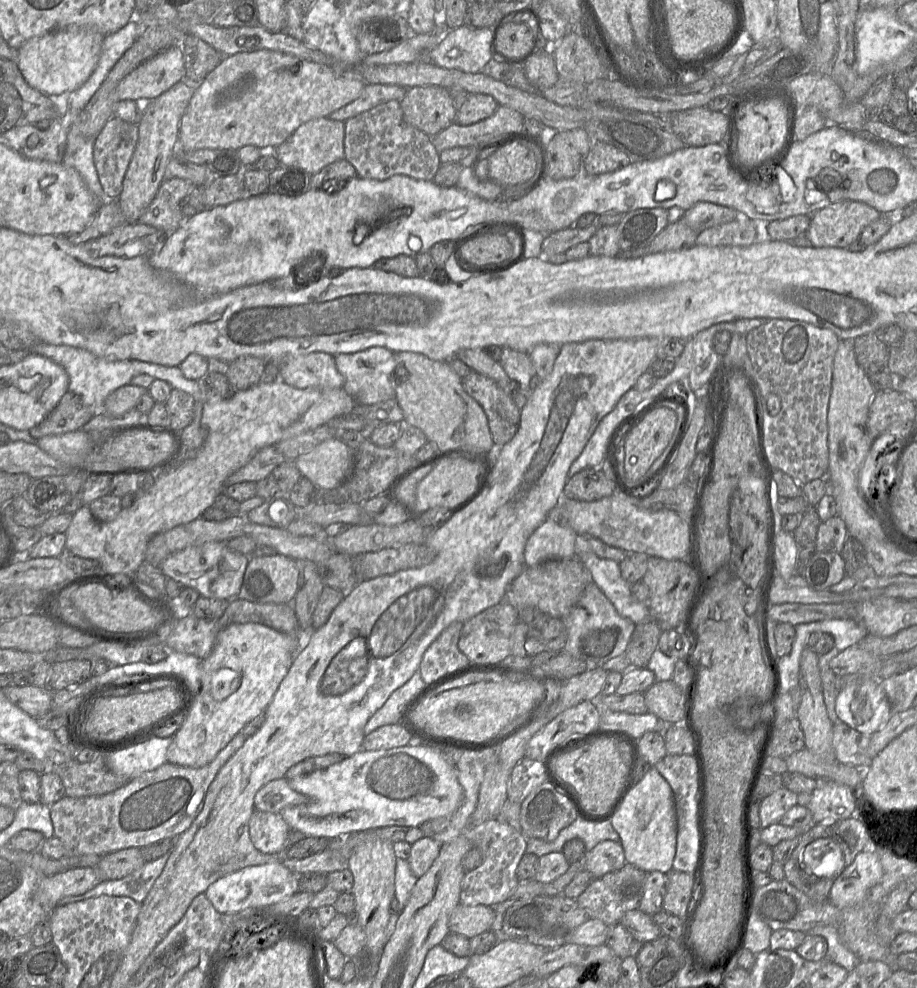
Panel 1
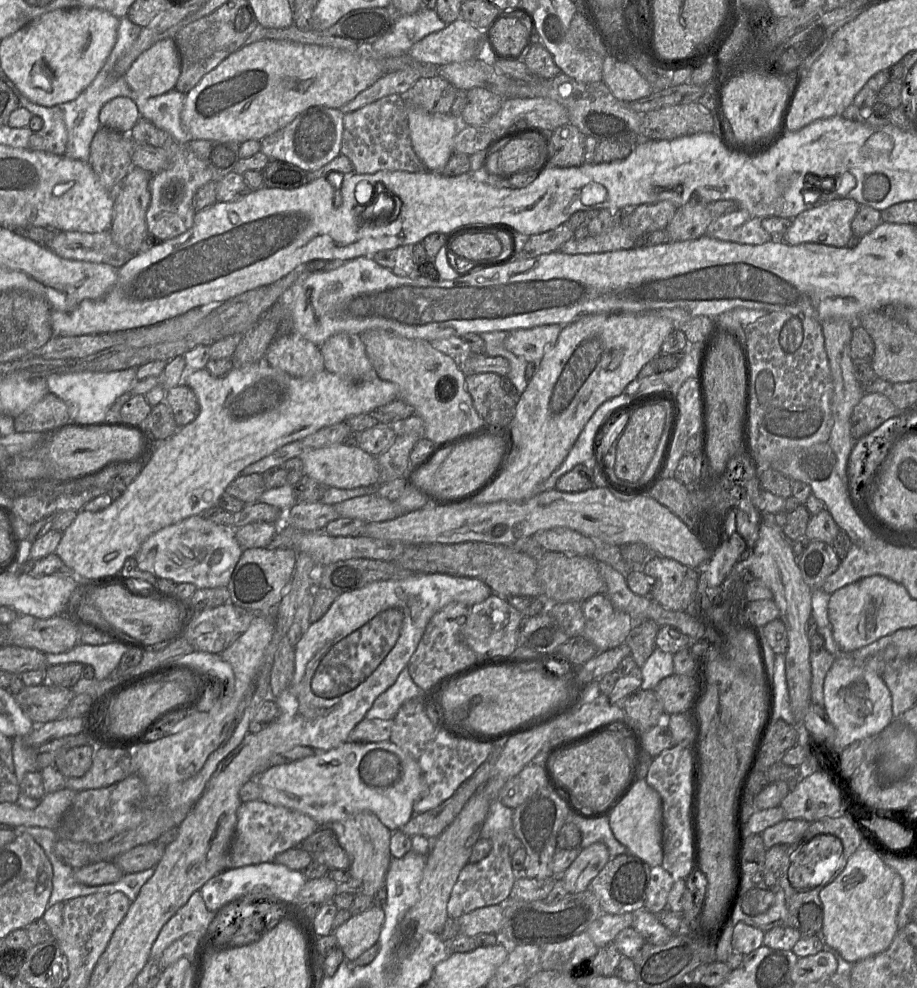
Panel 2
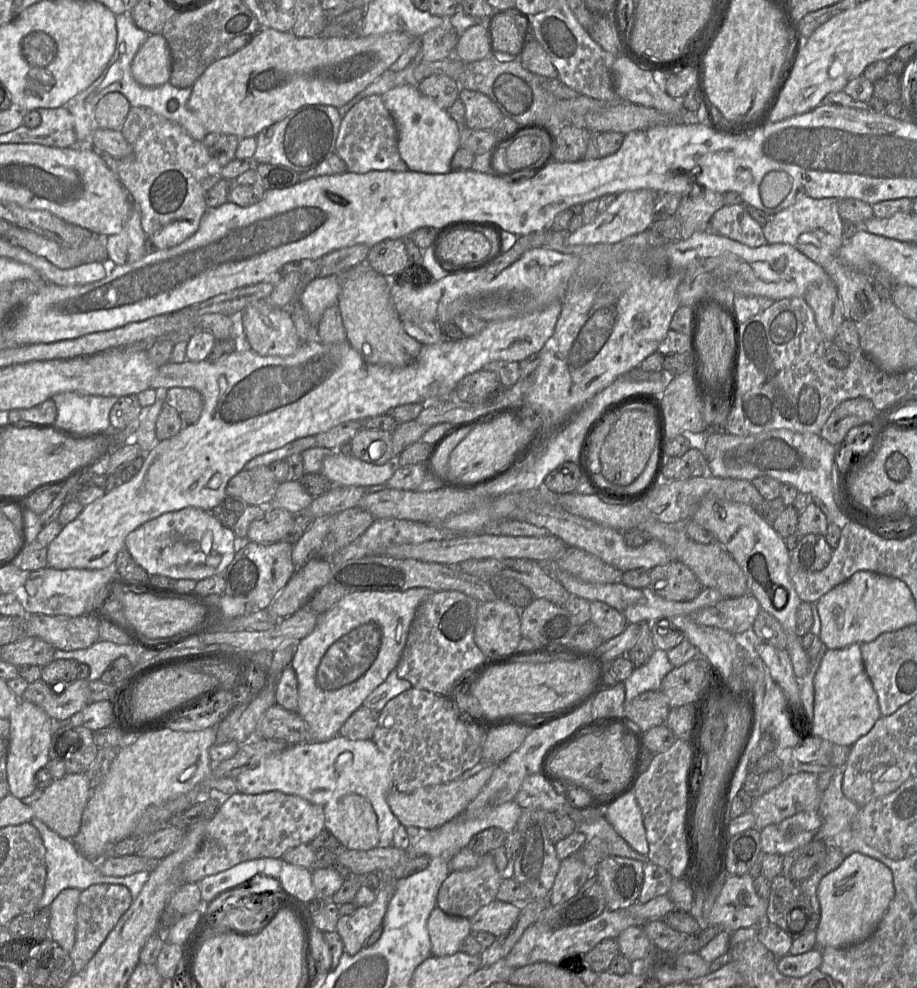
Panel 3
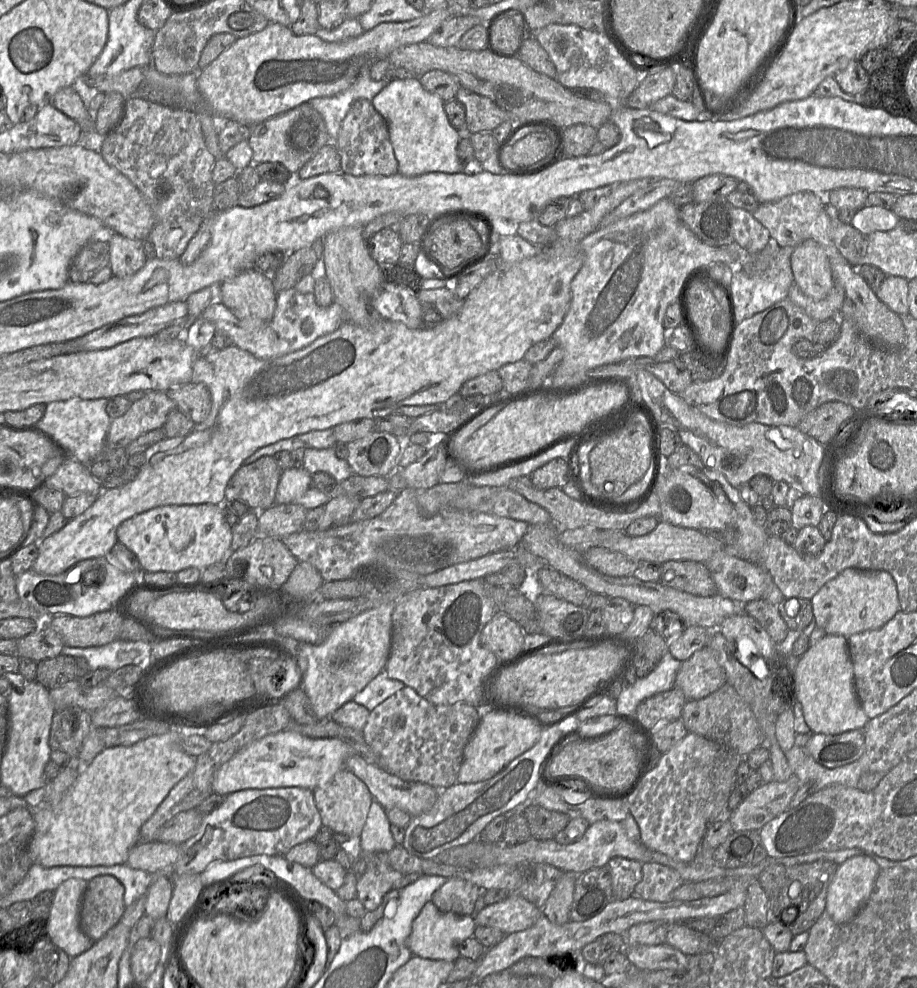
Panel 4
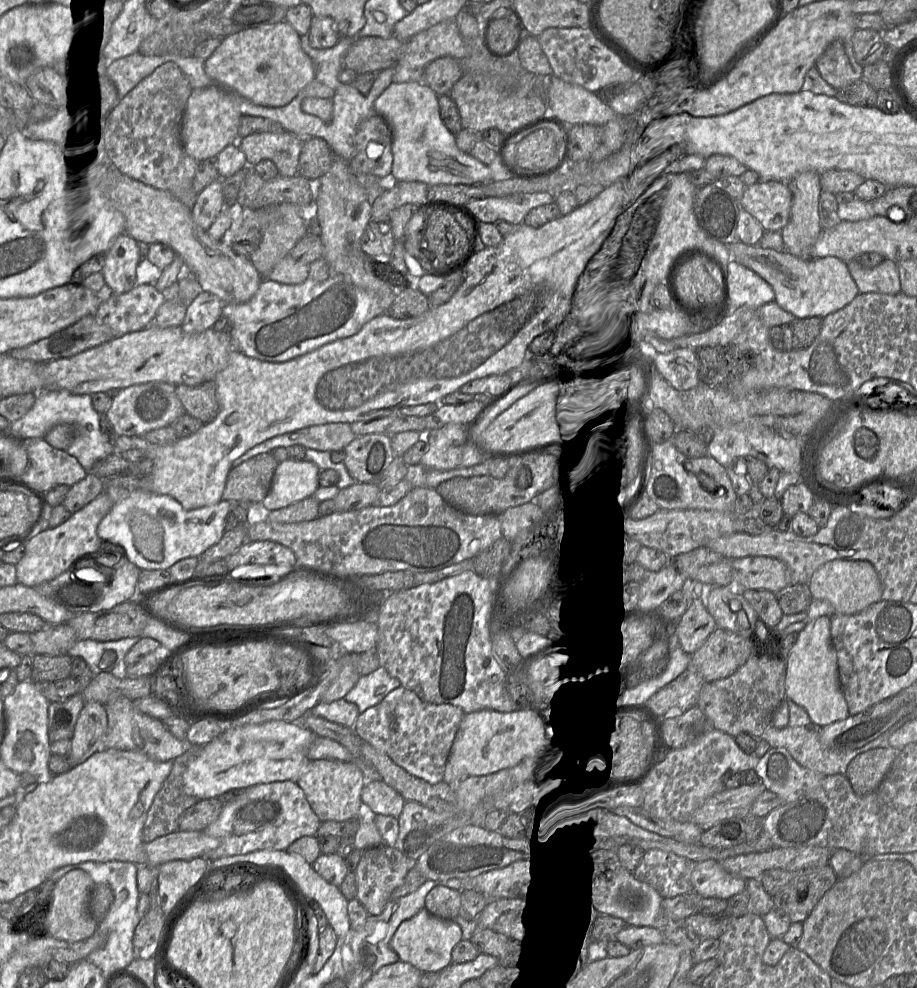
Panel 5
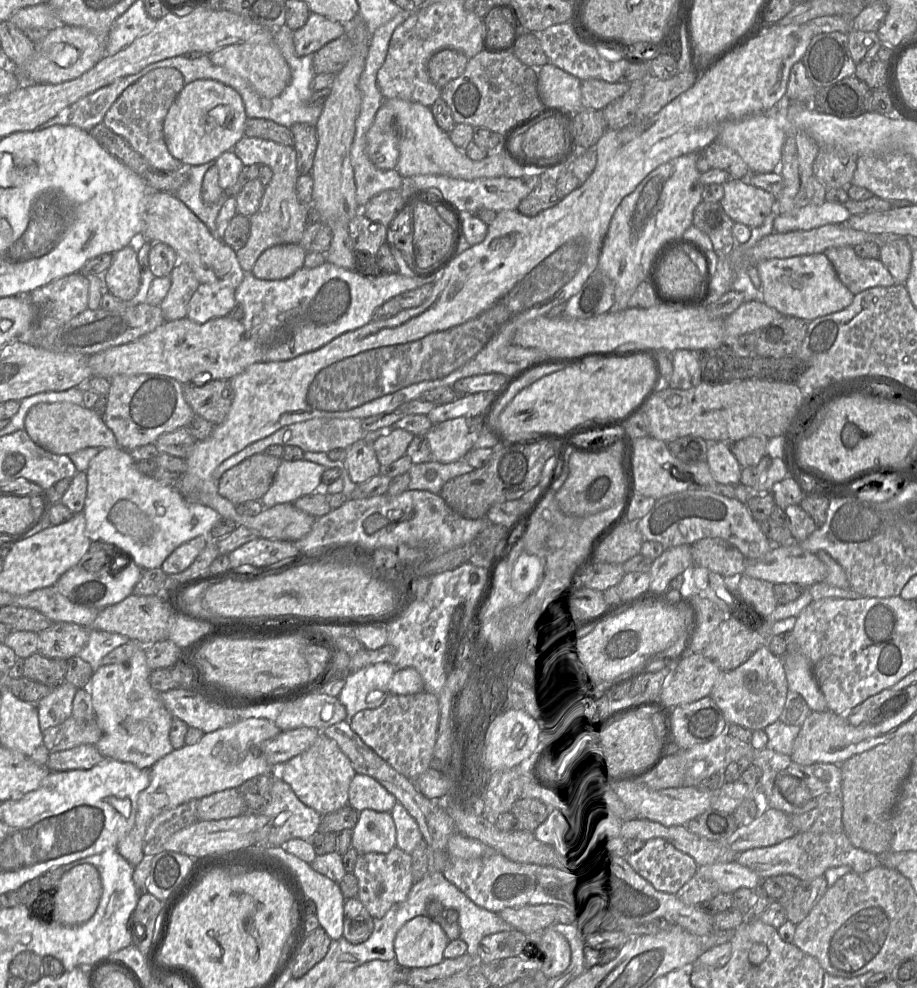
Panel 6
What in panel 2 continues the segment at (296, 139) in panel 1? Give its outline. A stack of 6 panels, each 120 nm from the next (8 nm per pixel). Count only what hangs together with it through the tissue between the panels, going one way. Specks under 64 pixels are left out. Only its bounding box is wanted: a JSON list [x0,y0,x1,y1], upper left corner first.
[260,106,344,172]

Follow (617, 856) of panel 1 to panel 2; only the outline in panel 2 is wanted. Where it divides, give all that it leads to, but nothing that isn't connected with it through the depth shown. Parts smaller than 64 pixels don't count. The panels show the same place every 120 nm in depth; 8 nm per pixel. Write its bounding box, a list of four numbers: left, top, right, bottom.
[557,842,610,893]

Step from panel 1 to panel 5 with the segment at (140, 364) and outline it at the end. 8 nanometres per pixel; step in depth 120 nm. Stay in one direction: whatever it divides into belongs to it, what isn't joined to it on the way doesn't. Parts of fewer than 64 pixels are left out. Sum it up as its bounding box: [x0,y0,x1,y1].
[7,389,118,472]

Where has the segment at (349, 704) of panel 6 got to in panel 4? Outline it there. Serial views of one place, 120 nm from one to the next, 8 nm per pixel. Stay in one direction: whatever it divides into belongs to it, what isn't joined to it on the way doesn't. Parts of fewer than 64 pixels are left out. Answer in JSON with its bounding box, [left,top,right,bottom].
[352,669,405,711]

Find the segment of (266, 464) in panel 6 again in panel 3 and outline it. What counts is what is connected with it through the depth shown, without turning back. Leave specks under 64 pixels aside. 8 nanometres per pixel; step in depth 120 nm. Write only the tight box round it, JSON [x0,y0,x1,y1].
[226,465,278,506]

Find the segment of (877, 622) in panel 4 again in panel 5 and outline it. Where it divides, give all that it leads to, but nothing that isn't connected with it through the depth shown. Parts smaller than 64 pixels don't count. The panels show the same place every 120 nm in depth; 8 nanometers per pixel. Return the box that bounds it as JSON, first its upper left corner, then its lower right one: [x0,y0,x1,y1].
[808,560,883,615]

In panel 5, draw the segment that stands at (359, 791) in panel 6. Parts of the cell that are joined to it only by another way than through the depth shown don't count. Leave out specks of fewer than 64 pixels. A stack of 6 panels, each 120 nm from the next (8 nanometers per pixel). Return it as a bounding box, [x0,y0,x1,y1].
[361,779,406,819]

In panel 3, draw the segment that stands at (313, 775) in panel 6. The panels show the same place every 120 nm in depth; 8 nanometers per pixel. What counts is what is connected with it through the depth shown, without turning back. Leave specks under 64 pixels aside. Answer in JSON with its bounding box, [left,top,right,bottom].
[323,794,379,850]

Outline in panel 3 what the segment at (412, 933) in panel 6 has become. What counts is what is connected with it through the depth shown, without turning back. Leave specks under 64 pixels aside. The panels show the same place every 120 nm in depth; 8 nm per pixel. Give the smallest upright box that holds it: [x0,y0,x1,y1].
[427,907,469,957]

